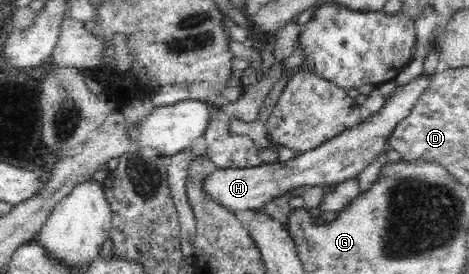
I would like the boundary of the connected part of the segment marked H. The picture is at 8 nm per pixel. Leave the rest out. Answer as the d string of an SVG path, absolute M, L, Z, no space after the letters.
M419 75L412 82L396 87L394 93L386 98L386 103L372 116L364 116L358 126L344 130L332 140L320 144L314 150L300 153L287 162L262 164L253 168L217 169L206 181L201 183L208 196L219 202L224 208L236 213L239 210L258 210L264 208L270 200L284 194L303 191L305 188L332 188L344 181L357 179L363 170L372 164L380 152L387 149L387 143L393 131L418 103L420 95L430 86L432 75Z

